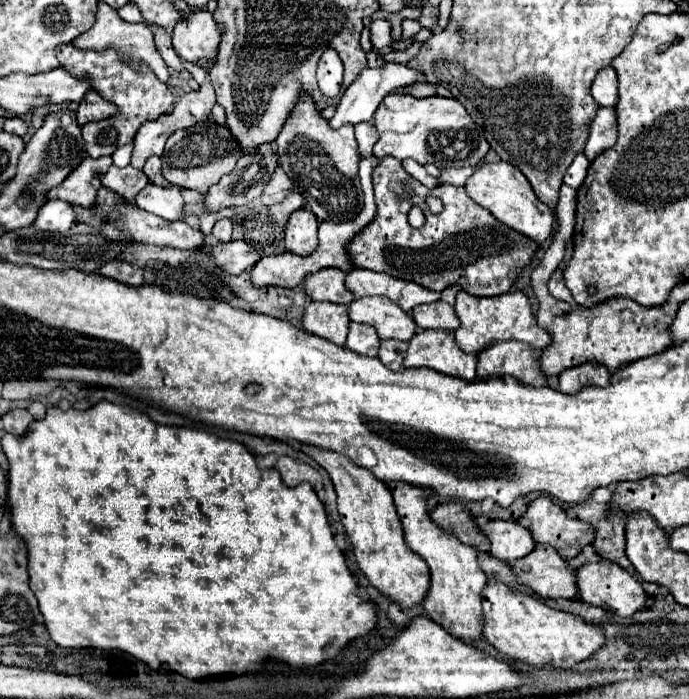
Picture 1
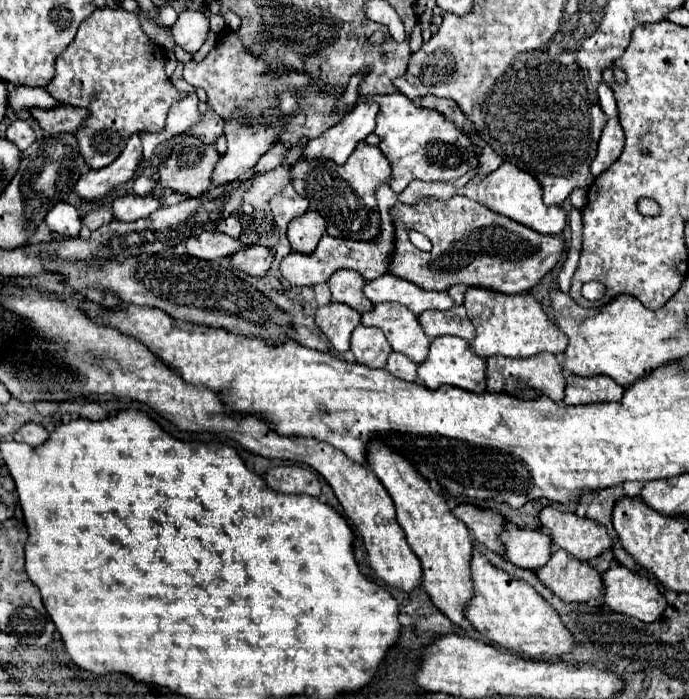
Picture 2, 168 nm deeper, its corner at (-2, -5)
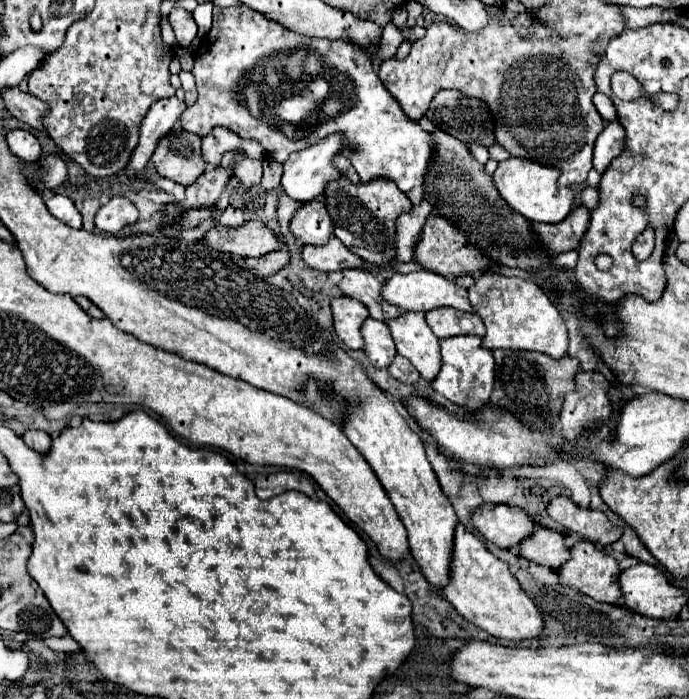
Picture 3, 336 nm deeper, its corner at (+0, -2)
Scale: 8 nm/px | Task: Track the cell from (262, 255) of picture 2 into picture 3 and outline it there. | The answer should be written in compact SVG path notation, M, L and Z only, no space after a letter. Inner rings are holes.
M278 249L278 251L272 251L272 253L266 253L262 257L256 257L256 259L246 259L246 265L250 269L258 269L260 275L272 275L276 271L280 271L290 259L290 253L286 249Z

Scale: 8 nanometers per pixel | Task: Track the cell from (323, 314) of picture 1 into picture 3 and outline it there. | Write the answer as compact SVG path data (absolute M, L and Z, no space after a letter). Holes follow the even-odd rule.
M336 297L332 299L330 307L336 335L348 349L362 349L364 341L360 335L360 325L368 317L368 309L350 297Z

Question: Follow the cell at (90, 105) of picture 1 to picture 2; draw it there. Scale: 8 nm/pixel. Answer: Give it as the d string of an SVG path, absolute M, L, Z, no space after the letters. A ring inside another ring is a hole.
M54 106L48 110L36 108L30 110L32 118L40 124L40 128L48 134L60 134L60 132L74 132L76 126L80 126L80 122L88 116L86 110L74 108L74 106Z

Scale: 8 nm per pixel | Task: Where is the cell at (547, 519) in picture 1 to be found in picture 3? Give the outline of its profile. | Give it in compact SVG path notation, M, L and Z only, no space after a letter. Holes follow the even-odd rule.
M554 497L548 503L548 515L558 521L566 531L582 535L590 543L598 543L600 547L612 545L620 539L622 531L618 531L602 511L580 509L568 497Z

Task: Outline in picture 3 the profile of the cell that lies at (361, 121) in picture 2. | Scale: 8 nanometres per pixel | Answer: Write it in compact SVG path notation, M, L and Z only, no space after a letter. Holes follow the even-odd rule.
M334 133L334 135L328 135L326 139L320 139L318 143L310 145L310 147L302 149L302 151L294 151L294 153L288 157L288 161L284 163L282 189L284 189L292 199L302 201L302 203L318 197L318 195L324 191L324 187L326 187L326 183L328 183L330 179L340 177L340 171L336 169L336 165L332 163L332 159L346 147L346 143L348 143L348 141L346 141L346 135Z

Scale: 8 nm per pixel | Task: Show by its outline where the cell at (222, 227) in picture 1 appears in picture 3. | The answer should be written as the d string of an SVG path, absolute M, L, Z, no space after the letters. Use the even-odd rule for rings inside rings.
M228 205L226 207L226 211L220 215L220 219L218 219L218 223L220 225L230 225L230 227L238 227L238 225L242 225L246 219L244 219L244 213L242 213L242 209L236 209L236 207L232 207L232 205Z

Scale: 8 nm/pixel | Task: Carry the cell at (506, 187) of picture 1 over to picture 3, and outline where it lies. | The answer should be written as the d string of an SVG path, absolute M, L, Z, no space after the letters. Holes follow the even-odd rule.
M510 157L502 163L498 163L498 169L494 171L492 179L494 185L500 193L500 197L520 215L524 215L530 221L536 223L560 223L562 219L566 219L566 215L572 209L572 199L574 199L574 191L568 187L558 187L558 169L554 167L546 167L528 159L518 159L518 157Z

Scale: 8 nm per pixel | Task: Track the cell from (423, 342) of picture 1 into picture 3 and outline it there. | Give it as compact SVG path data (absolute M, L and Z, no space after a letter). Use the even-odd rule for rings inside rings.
M474 335L466 337L448 337L440 339L442 347L442 367L436 379L432 381L432 389L440 395L444 395L448 401L458 403L468 409L478 409L482 403L488 403L492 383L494 383L494 357L492 351L482 347L482 339Z

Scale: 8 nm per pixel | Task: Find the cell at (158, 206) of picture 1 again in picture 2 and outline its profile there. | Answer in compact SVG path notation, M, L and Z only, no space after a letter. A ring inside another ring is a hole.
M134 194L120 196L112 202L112 216L114 220L124 220L124 222L138 220L138 218L146 218L160 206L162 202L156 196L134 196Z

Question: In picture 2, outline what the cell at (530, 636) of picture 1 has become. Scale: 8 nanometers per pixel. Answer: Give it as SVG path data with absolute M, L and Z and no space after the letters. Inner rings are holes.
M474 548L472 552L470 572L474 596L466 604L464 614L484 638L508 652L526 658L538 658L542 654L562 656L572 650L572 634L564 630L564 624L560 622L556 610L528 582L520 578L510 578L510 574L506 574L504 570L492 566L478 548Z

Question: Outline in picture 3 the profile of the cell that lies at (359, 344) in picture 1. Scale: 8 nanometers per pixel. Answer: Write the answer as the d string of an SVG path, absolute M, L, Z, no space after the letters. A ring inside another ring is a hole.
M368 317L362 323L362 337L364 337L364 353L370 359L370 363L376 369L388 367L396 357L396 347L386 323Z

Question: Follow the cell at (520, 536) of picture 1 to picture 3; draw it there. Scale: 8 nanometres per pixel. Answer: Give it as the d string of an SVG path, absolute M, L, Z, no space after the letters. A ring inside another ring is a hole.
M538 527L520 543L520 553L524 559L538 565L558 569L566 559L570 559L568 547L564 545L564 535L546 527Z

